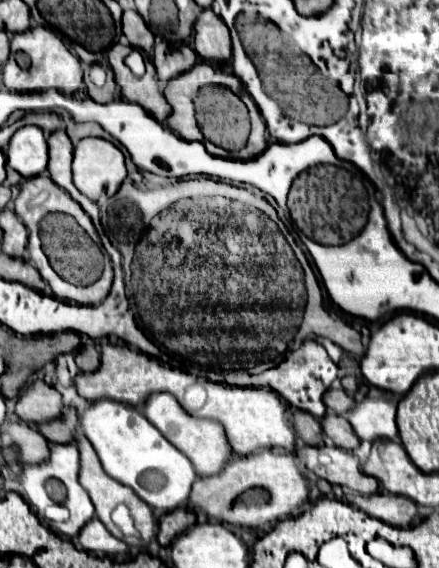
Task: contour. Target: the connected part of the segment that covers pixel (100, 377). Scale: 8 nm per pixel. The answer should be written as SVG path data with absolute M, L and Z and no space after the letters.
M102 343L100 369L94 373L78 373L74 377L74 385L78 395L88 401L114 399L134 407L144 403L150 393L168 391L178 399L186 413L200 419L218 421L224 427L232 451L238 455L250 455L258 447L282 447L286 451L294 449L296 433L286 419L286 405L278 393L270 389L232 387L223 382L208 381L180 368L170 367L126 345Z

